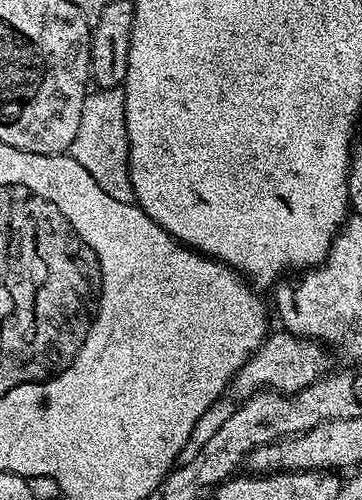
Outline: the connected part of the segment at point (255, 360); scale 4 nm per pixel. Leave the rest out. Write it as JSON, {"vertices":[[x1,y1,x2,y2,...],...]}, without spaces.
{"vertices":[[286,330,278,331,272,331,261,347,236,372,233,389,235,388,239,398,246,398,254,392,264,390,280,394,300,392,305,386,309,386,314,380,324,375,323,356,312,341,301,336,294,336]]}

